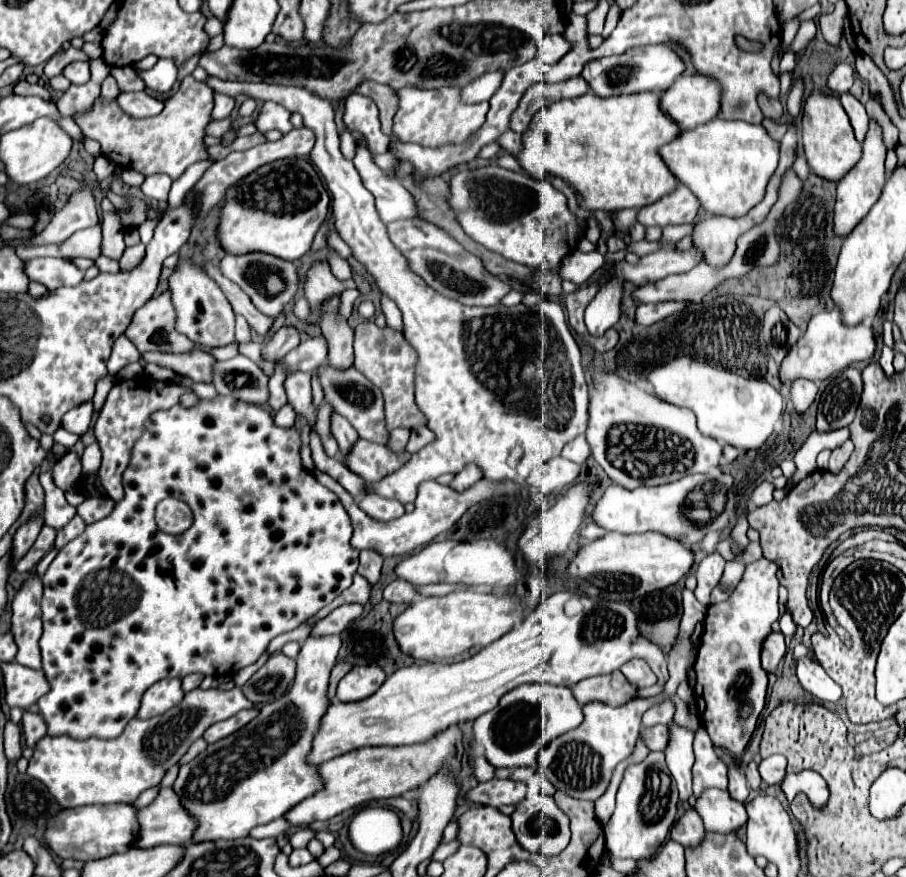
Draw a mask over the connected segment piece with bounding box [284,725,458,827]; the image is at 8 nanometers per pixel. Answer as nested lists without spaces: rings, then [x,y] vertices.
[[[450,725],[418,745],[354,749],[342,757],[324,761],[318,765],[318,775],[322,777],[324,787],[286,811],[284,819],[290,823],[290,827],[308,827],[314,821],[326,821],[348,807],[352,809],[366,801],[404,795],[416,789],[416,785],[422,785],[422,781],[428,781],[430,775],[438,771],[438,765],[442,765],[442,761],[446,761],[446,753],[450,753],[450,745],[454,745],[454,737],[458,737],[458,727]]]

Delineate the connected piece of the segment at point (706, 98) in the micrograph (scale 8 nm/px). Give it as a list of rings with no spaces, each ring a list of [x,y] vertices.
[[[682,75],[668,89],[658,91],[662,113],[680,129],[694,129],[718,113],[720,89],[710,77]]]

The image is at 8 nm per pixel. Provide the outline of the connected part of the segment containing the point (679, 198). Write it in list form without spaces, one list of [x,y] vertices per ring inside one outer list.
[[[678,185],[672,193],[664,195],[656,203],[650,203],[642,209],[638,209],[638,223],[646,227],[666,227],[666,225],[682,225],[692,223],[700,205],[694,201],[694,195],[690,195],[690,189],[684,189],[684,185]]]

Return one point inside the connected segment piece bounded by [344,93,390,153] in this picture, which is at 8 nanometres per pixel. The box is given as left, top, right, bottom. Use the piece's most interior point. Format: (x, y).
(361, 114)

